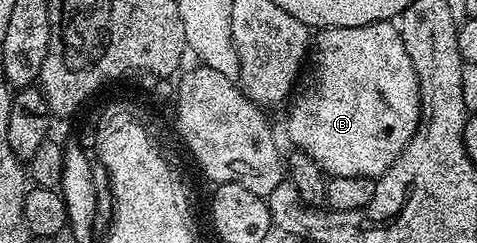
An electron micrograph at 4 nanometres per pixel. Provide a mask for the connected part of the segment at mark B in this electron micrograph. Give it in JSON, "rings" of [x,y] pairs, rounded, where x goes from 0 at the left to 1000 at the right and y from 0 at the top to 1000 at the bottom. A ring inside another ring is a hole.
{"rings":[[[801,82],[755,115],[662,128],[642,313],[633,333],[635,366],[631,346],[616,383],[618,432],[602,461],[604,568],[665,687],[679,691],[688,728],[792,733],[816,704],[878,531],[878,313],[866,288],[866,255],[857,255],[857,218],[849,206],[849,173],[841,173],[834,111],[818,82]]]}

